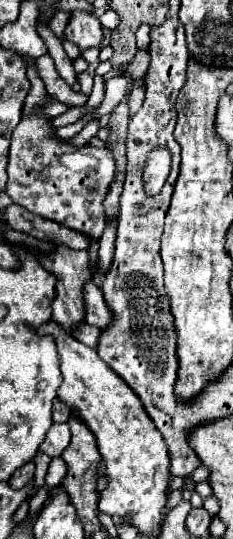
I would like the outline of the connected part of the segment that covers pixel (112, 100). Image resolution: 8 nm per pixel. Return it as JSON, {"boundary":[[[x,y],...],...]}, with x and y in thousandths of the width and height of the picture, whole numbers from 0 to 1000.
{"boundary":[[[506,139],[506,143],[472,143],[455,150],[455,176],[446,176],[446,187],[421,202],[421,210],[403,217],[438,217],[455,210],[472,210],[524,184],[532,176],[549,173],[549,165],[567,165],[567,150],[541,143],[541,139]]]}

